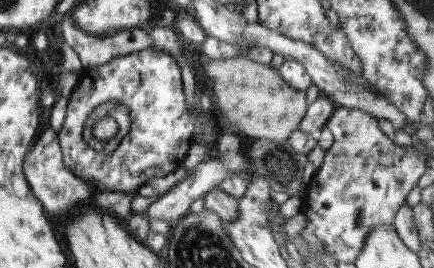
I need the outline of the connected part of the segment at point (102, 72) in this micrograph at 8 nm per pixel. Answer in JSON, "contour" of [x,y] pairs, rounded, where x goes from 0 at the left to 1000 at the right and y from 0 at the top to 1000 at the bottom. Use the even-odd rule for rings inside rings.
{"contour":[[[343,179],[267,209],[242,239],[187,257],[175,325],[166,336],[157,377],[152,437],[145,470],[134,493],[134,526],[143,560],[145,612],[177,660],[221,694],[235,694],[256,716],[318,716],[318,709],[346,672],[378,660],[401,638],[426,601],[438,545],[445,534],[447,448],[431,403],[424,354],[424,302],[412,220],[357,179]],[[242,381],[283,388],[297,407],[302,470],[297,493],[281,515],[270,556],[258,571],[214,567],[214,556],[194,526],[191,481],[205,425]]]}

